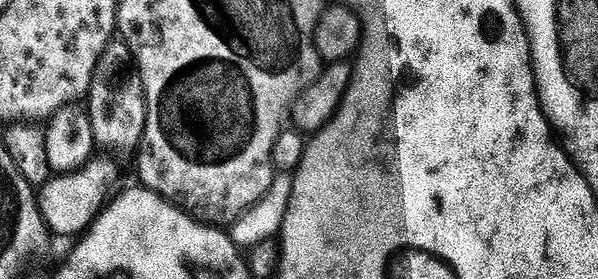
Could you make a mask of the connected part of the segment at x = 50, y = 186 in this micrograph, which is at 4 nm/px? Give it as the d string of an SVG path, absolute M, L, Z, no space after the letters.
M97 154L76 172L54 175L39 192L42 218L46 222L61 220L61 232L65 236L77 238L88 232L93 221L101 215L101 209L114 195L113 188L118 187L119 181L113 177L113 172L118 167L117 160Z

